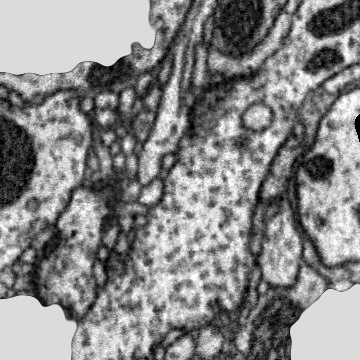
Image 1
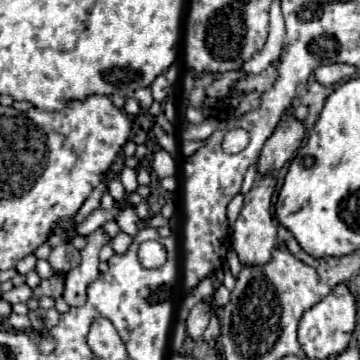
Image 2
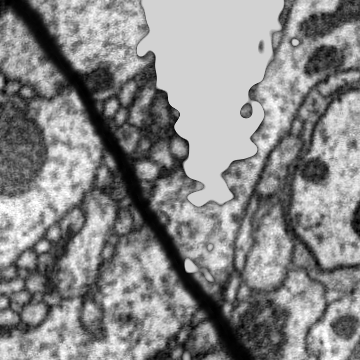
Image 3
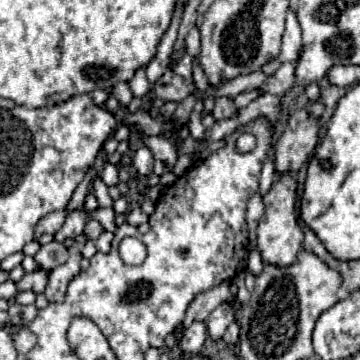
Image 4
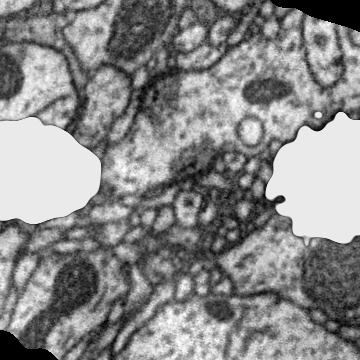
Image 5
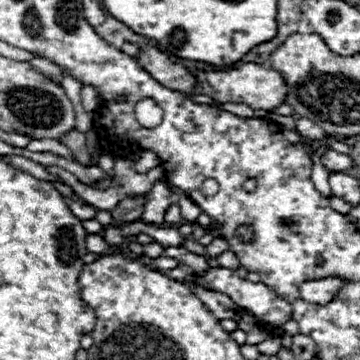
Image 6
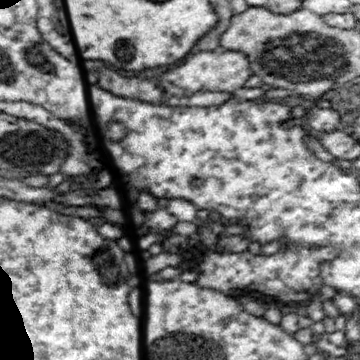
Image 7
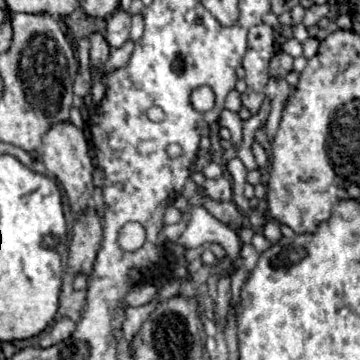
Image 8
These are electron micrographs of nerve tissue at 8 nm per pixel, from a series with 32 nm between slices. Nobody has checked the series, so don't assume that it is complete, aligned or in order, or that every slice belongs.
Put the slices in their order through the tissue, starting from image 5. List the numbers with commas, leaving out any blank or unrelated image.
5, 4, 2, 8, 6, 3, 7, 1

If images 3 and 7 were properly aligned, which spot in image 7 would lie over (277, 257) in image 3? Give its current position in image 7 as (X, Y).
(211, 64)

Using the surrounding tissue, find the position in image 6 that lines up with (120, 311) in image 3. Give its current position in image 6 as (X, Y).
(311, 264)

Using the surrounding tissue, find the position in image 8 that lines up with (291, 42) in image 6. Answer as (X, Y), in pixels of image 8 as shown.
(9, 135)

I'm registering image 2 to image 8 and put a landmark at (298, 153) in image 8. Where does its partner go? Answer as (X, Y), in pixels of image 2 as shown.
(76, 170)

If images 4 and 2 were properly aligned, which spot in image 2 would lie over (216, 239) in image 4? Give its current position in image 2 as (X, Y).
(194, 235)

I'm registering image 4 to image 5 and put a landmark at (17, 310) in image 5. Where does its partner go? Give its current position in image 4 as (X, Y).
(285, 0)

